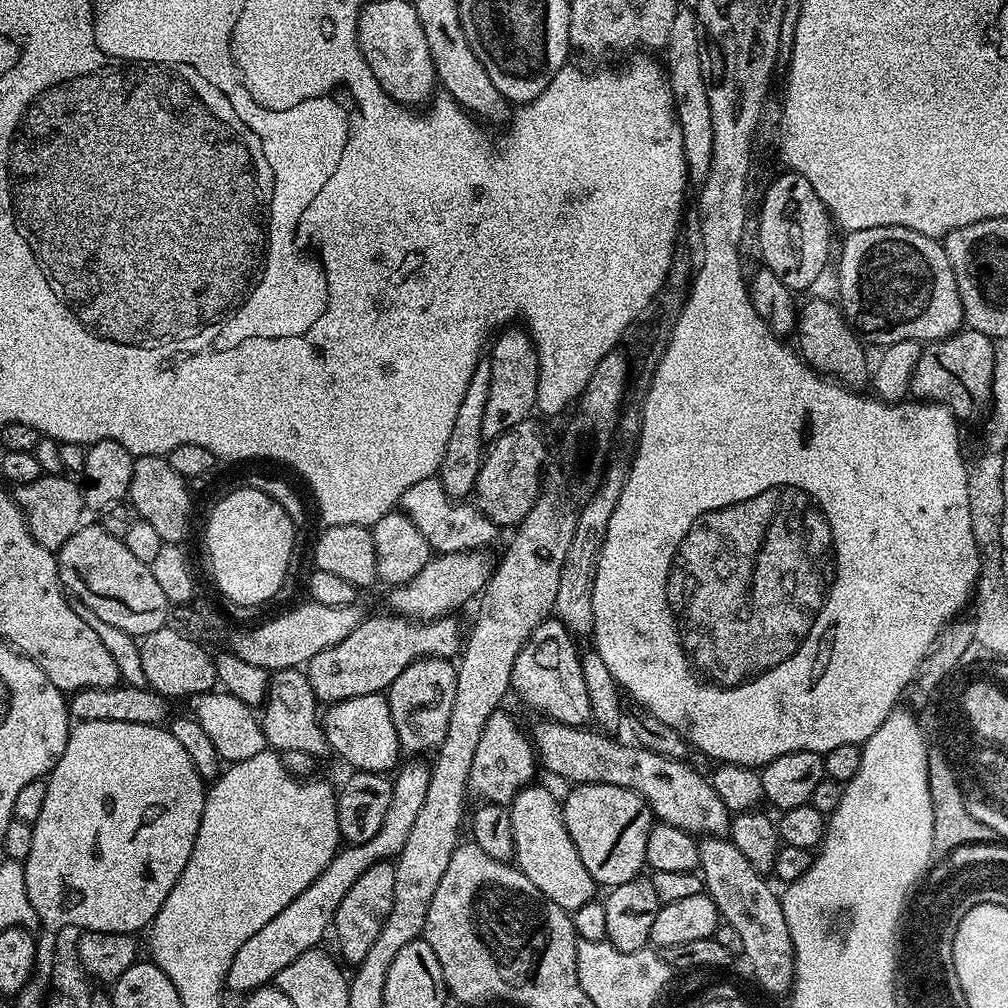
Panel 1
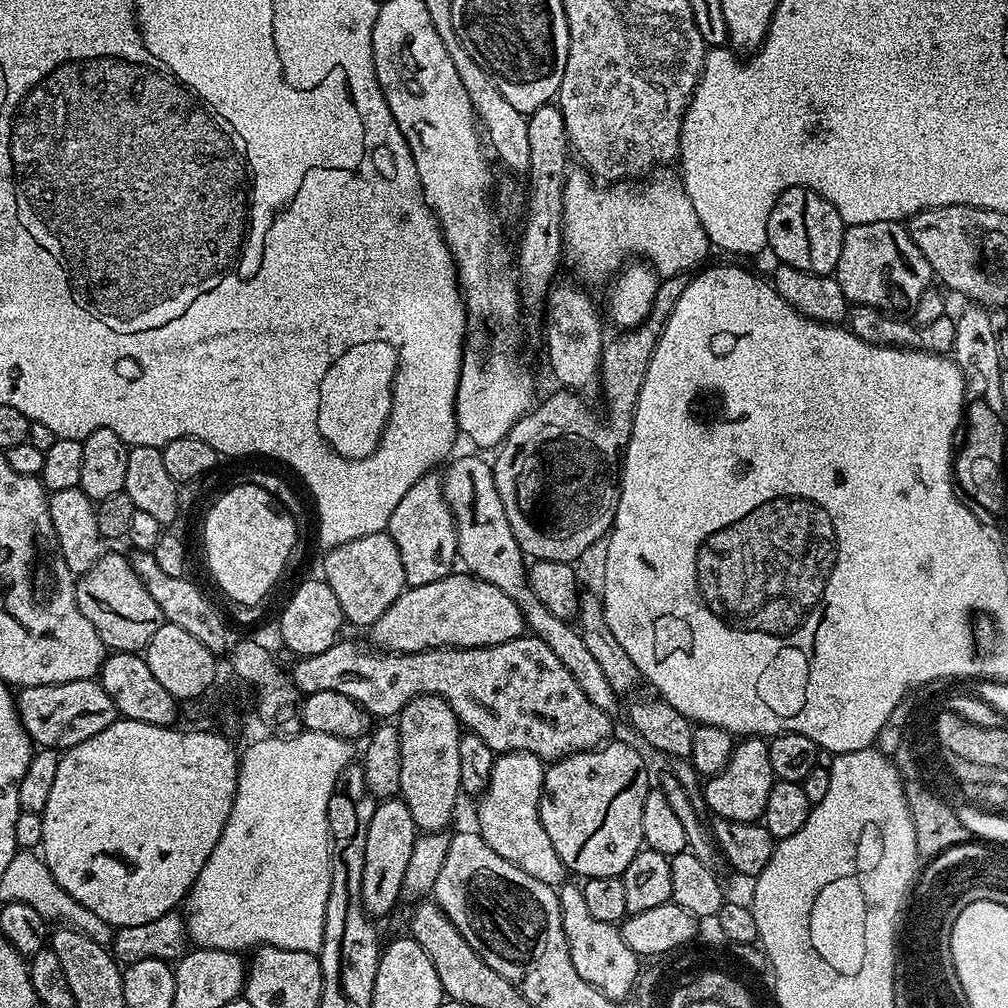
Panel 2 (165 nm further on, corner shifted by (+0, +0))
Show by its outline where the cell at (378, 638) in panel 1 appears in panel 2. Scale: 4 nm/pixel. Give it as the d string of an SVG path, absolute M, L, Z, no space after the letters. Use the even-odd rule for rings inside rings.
M464 570L453 571L426 586L405 587L393 605L370 627L372 640L376 643L373 645L390 652L425 652L427 648L481 648L516 640L525 632L526 617L518 602L514 602L510 594L502 594L498 586L479 580Z

